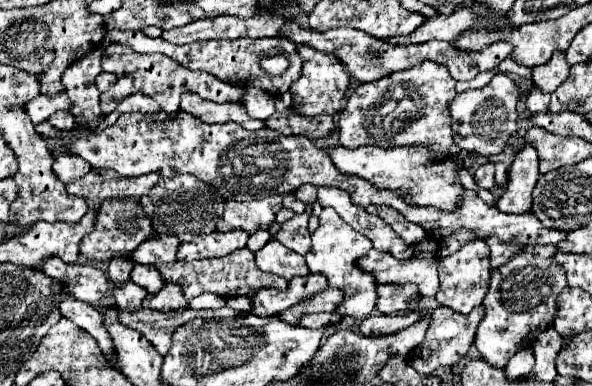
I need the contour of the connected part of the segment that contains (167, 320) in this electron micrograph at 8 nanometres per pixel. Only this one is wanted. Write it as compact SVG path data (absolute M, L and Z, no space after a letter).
M140 308L136 312L126 312L126 310L118 310L118 322L124 326L132 326L134 330L138 330L140 334L144 334L144 338L148 338L148 342L152 342L152 346L156 348L156 352L160 356L166 356L172 344L172 334L178 326L188 324L194 318L234 318L238 316L238 312L230 310L230 308L220 308L220 310L184 310L182 314L156 314L156 310L148 310L148 308Z

